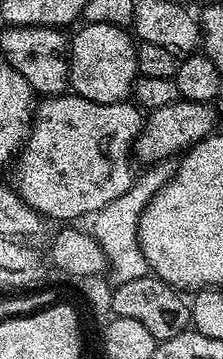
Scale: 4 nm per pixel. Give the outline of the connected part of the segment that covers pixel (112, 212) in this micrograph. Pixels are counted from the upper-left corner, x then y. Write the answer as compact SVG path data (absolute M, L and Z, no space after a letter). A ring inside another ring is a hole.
M161 162L155 166L149 167L144 177L137 179L133 183L131 190L126 194L122 194L122 198L114 198L114 202L110 202L102 211L95 213L96 229L94 235L96 241L102 246L107 263L110 265L110 272L116 275L117 281L133 280L139 276L149 275L150 269L146 262L142 250L138 233L140 231L140 215L144 212L144 207L152 201L152 197L156 195L156 191L167 184L172 179L174 172L167 163Z

